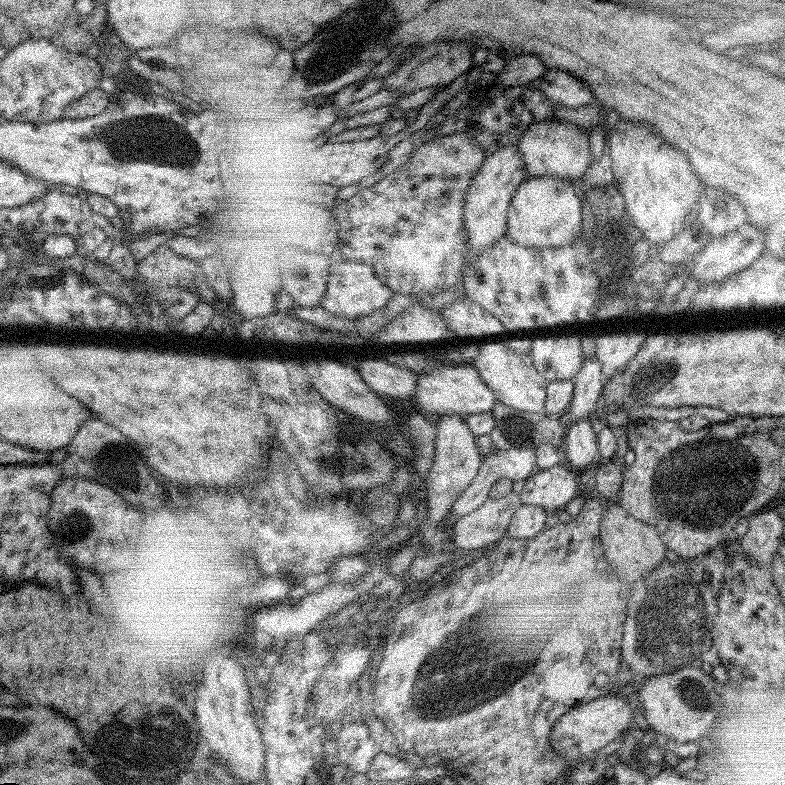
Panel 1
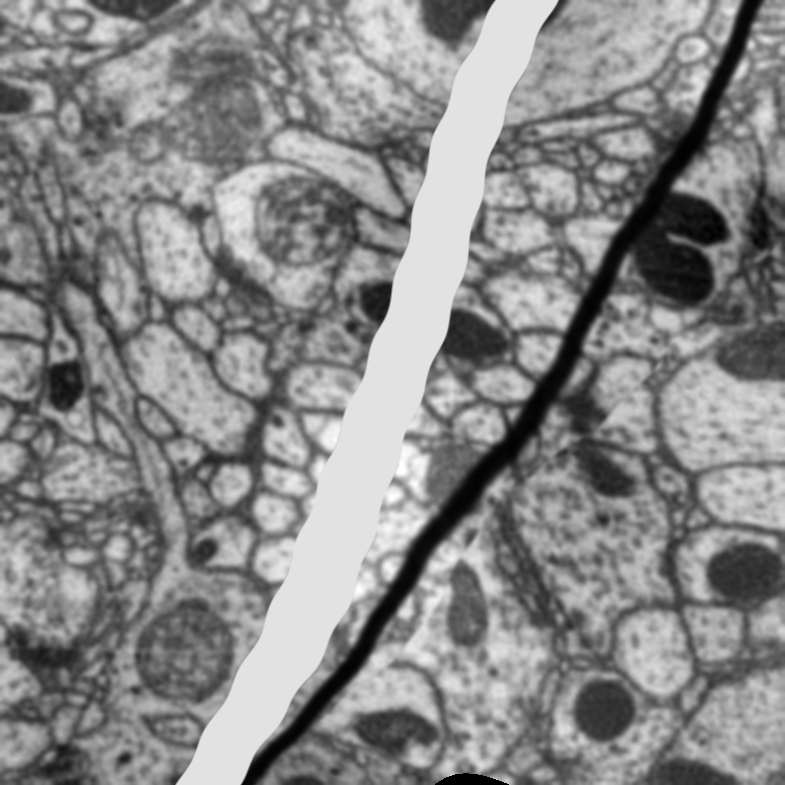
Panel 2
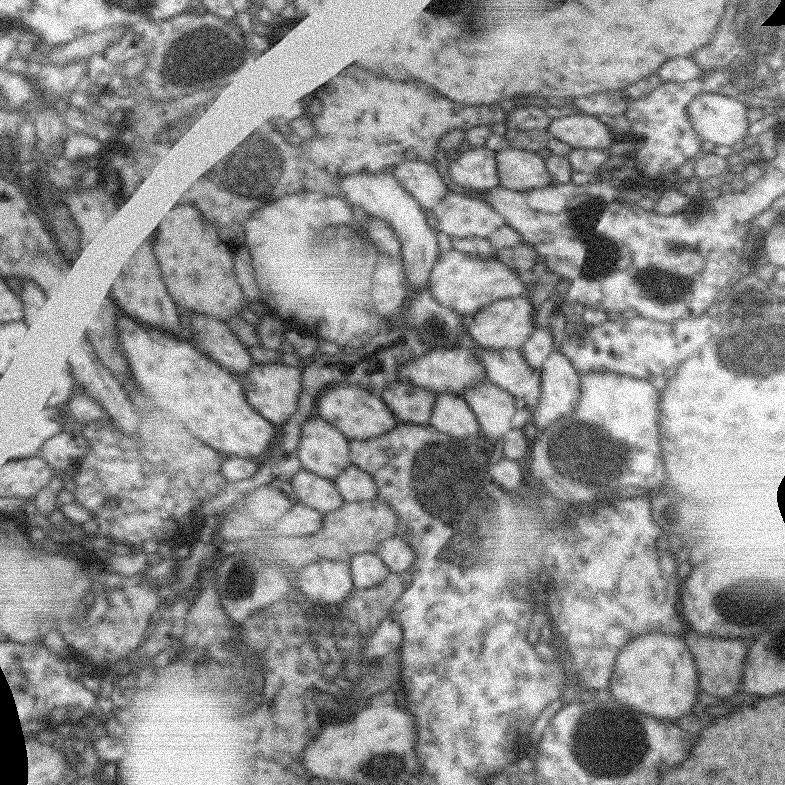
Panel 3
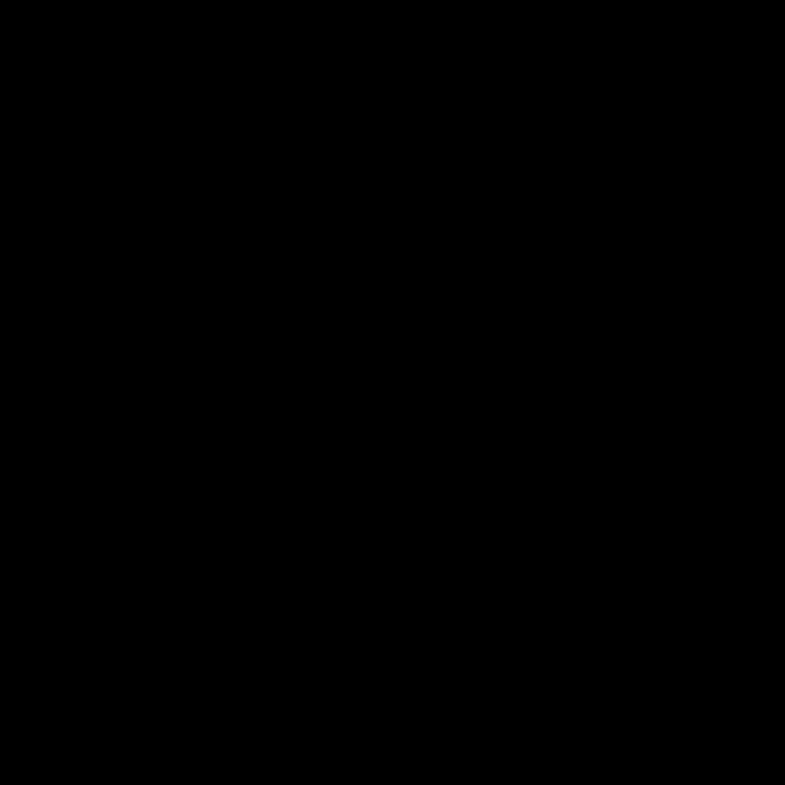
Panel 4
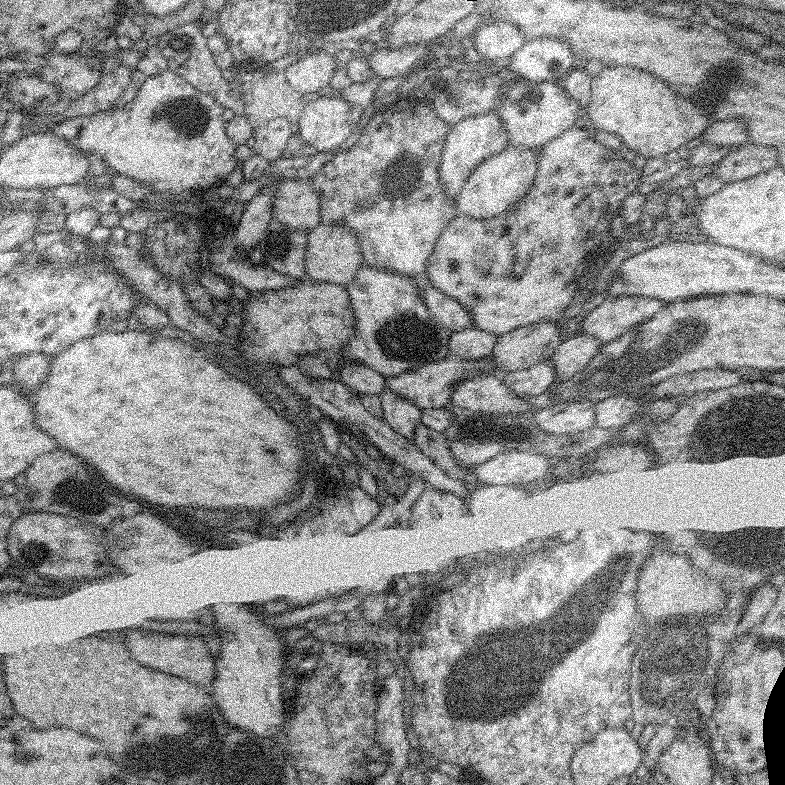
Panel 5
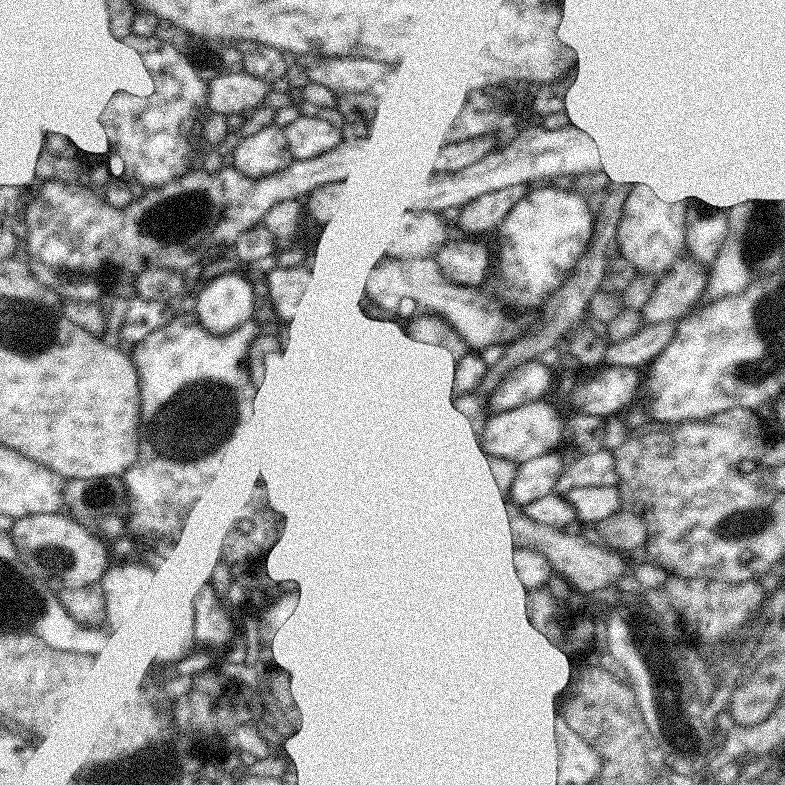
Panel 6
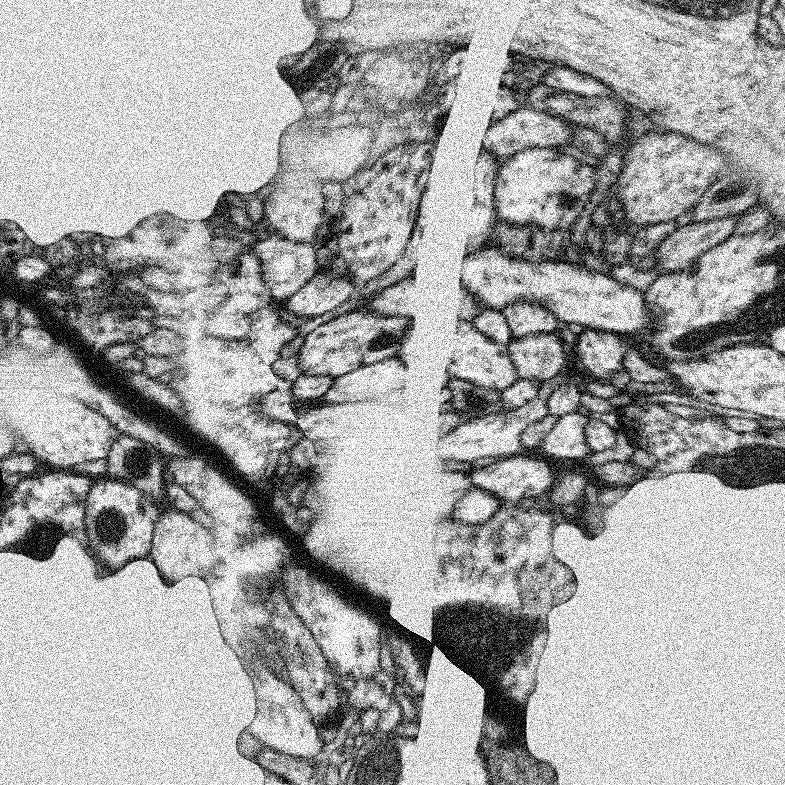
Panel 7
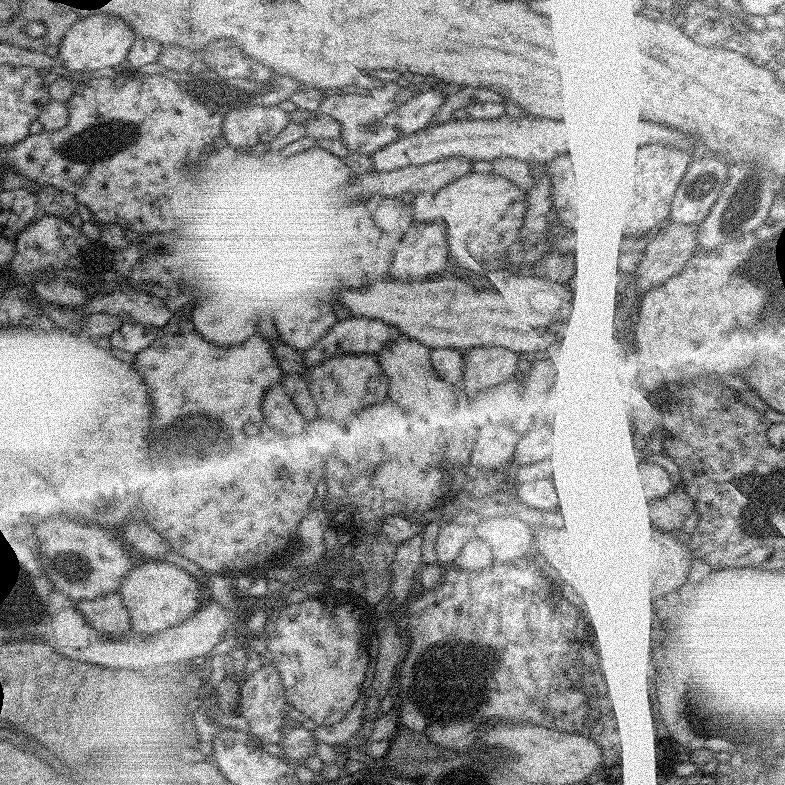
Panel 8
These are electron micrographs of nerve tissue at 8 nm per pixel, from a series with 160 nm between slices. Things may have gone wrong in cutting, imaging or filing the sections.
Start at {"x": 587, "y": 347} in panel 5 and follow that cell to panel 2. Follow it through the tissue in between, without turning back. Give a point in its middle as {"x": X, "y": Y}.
{"x": 289, "y": 482}

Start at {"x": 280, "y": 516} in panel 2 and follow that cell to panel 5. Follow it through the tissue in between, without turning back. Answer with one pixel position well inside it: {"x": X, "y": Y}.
{"x": 564, "y": 418}

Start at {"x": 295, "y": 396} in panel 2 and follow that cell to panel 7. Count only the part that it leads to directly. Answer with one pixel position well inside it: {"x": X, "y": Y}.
{"x": 526, "y": 317}

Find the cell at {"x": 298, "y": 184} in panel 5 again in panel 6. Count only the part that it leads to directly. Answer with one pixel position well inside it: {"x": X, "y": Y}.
{"x": 267, "y": 153}

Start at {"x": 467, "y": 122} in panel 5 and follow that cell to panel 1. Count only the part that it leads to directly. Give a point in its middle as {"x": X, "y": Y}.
{"x": 488, "y": 200}

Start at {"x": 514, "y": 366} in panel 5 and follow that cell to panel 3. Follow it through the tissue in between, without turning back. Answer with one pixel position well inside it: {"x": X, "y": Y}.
{"x": 321, "y": 449}

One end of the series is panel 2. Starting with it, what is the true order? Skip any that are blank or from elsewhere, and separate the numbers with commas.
2, 3, 6, 8, 7, 1, 5

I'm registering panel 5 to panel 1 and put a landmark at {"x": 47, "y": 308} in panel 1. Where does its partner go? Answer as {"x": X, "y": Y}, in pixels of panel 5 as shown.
{"x": 49, "y": 285}

